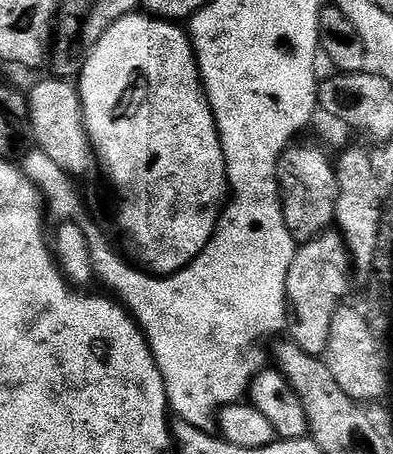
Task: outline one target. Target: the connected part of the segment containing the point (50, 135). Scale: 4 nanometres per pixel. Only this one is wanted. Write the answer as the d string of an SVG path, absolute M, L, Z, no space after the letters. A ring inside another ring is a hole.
M50 77L33 88L28 88L29 129L36 150L47 153L51 161L56 161L59 169L69 172L70 176L85 175L95 167L93 147L85 128L83 105L80 90L72 82Z

